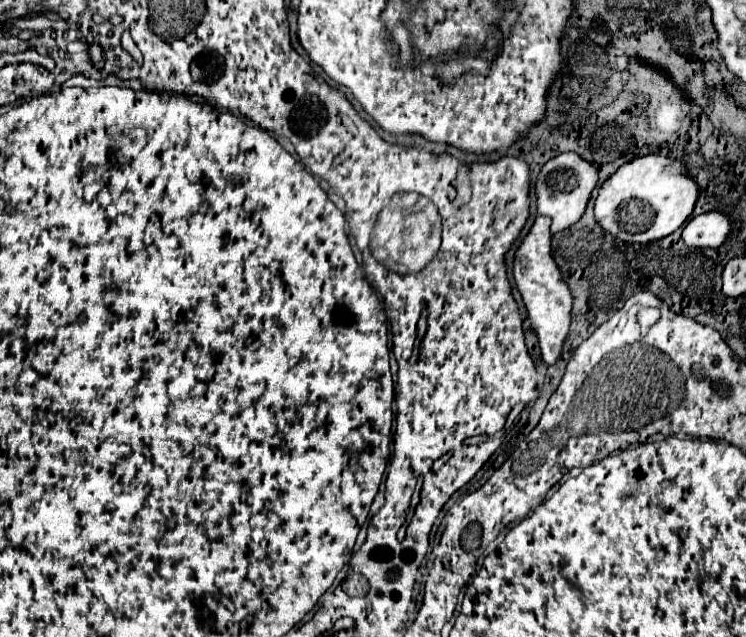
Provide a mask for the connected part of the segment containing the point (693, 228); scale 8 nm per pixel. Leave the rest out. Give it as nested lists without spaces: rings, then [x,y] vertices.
[[[709,211],[685,221],[681,241],[685,241],[685,245],[689,245],[691,249],[719,247],[721,243],[725,243],[729,231],[729,217],[721,211]]]

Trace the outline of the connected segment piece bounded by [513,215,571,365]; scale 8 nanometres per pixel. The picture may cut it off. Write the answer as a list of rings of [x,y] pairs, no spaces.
[[[537,215],[529,233],[525,235],[525,239],[521,241],[517,253],[515,253],[515,261],[513,261],[513,277],[515,277],[515,285],[521,293],[521,299],[525,303],[527,315],[531,319],[531,325],[539,337],[539,347],[541,347],[541,355],[543,361],[547,365],[555,363],[557,357],[561,355],[563,349],[563,341],[567,337],[569,331],[569,323],[571,323],[571,293],[567,283],[561,279],[561,271],[555,265],[553,257],[551,257],[551,231],[549,231],[549,217]]]

